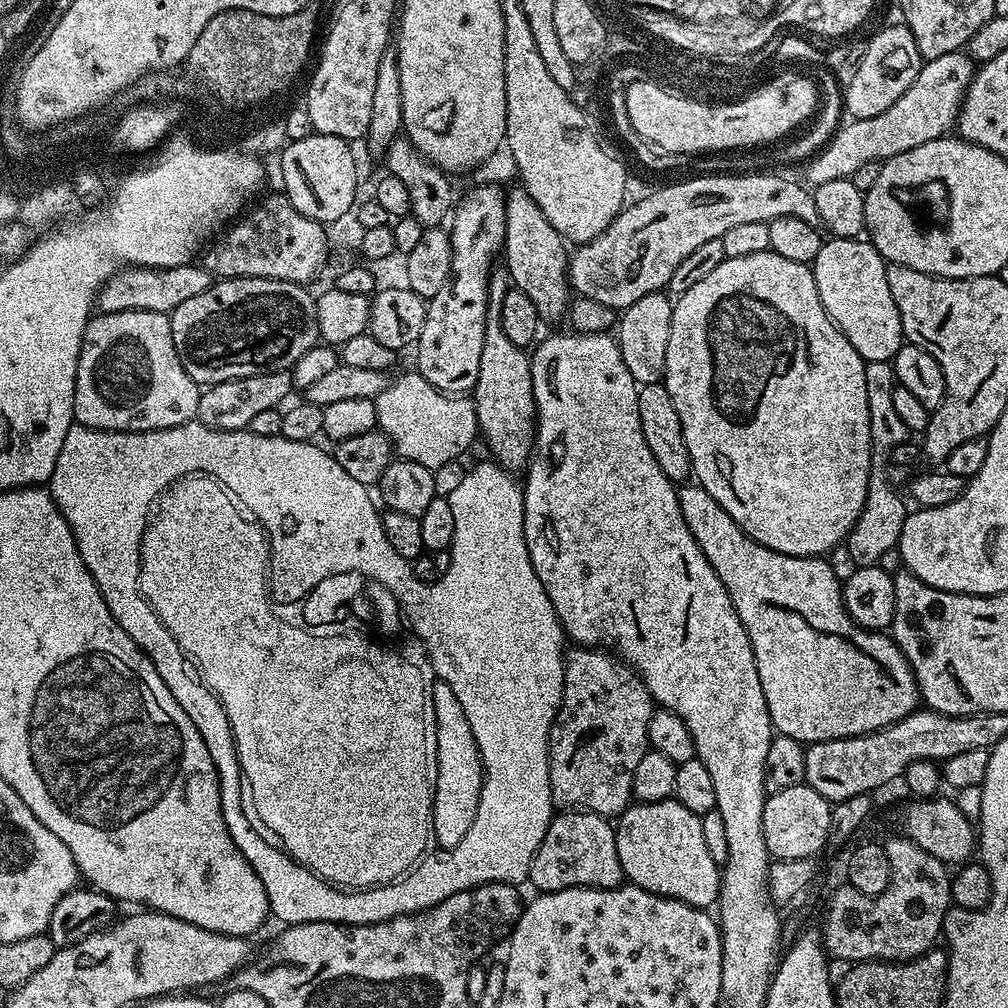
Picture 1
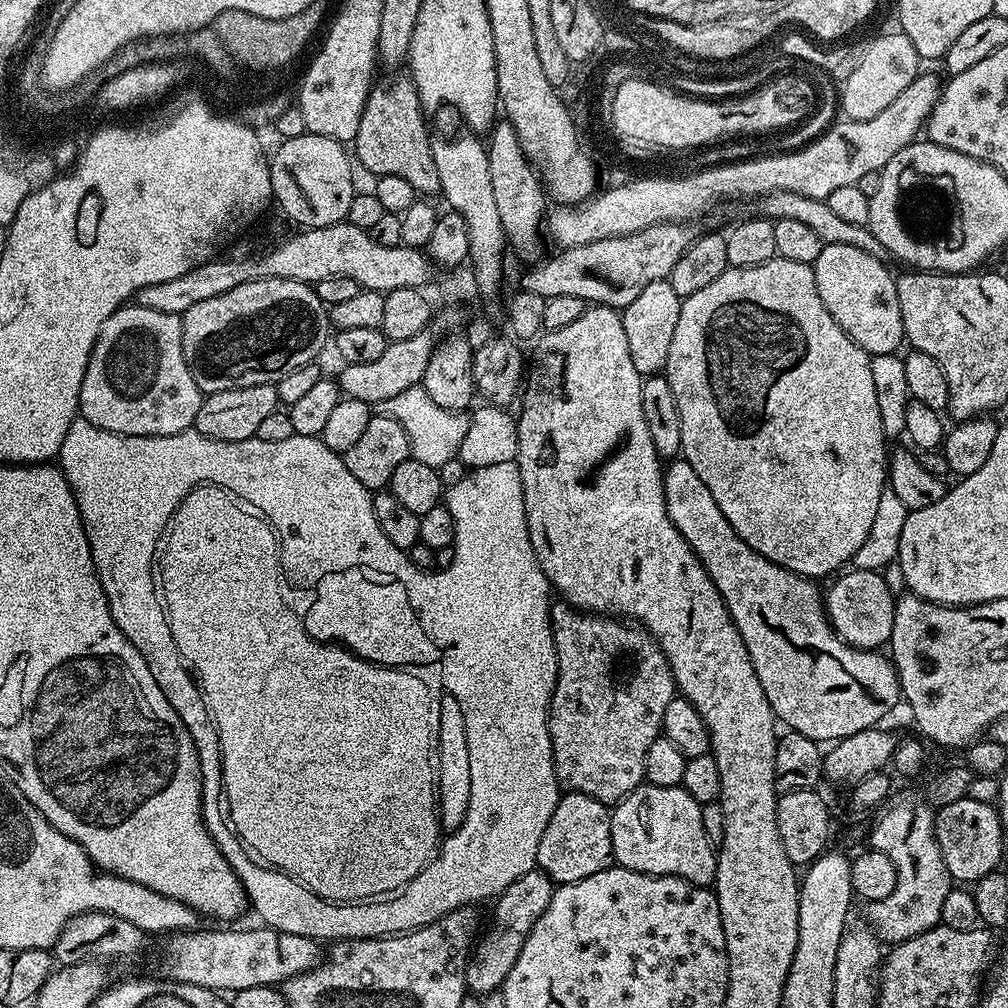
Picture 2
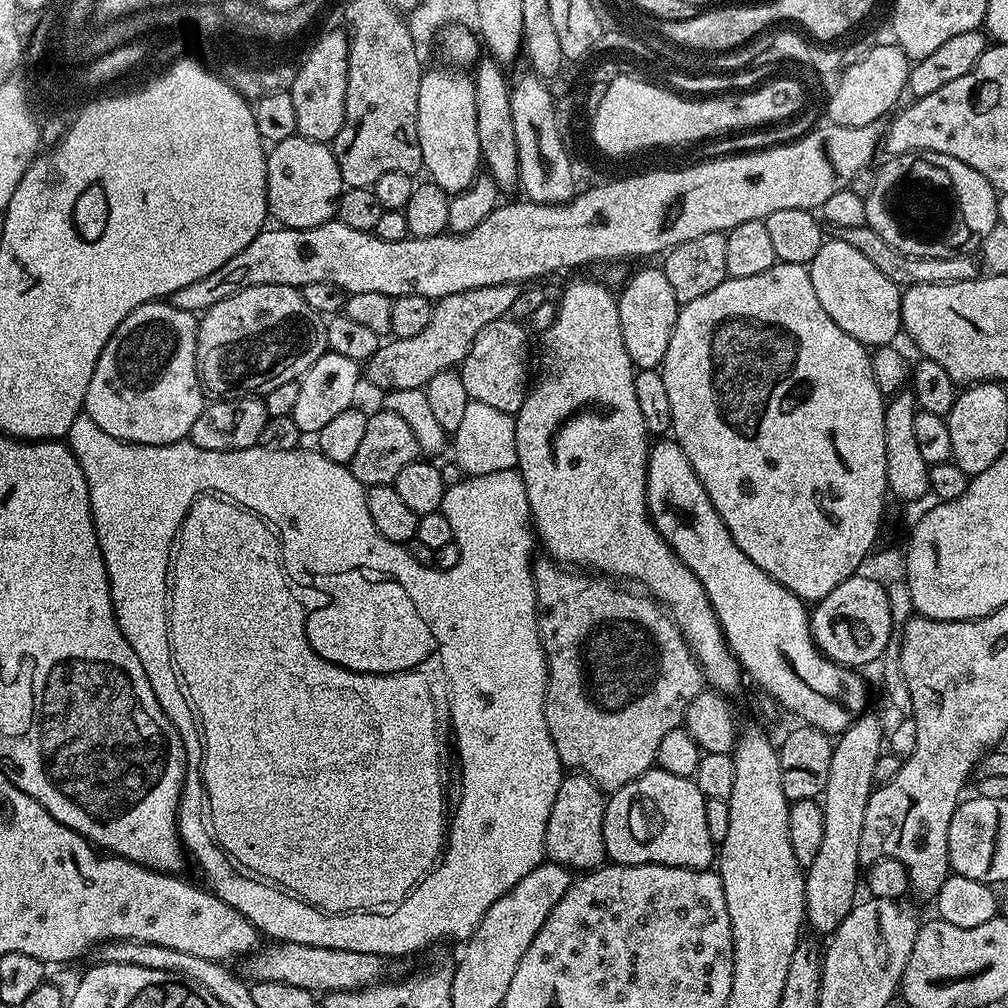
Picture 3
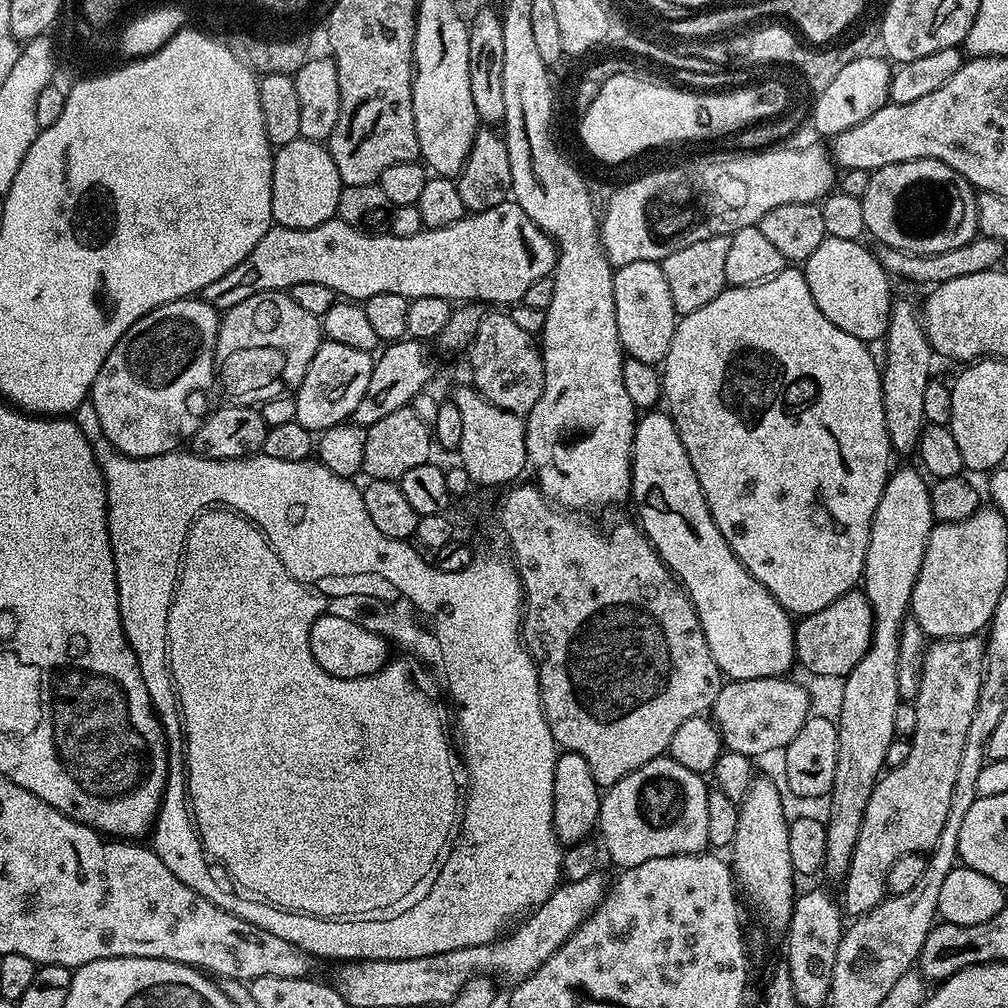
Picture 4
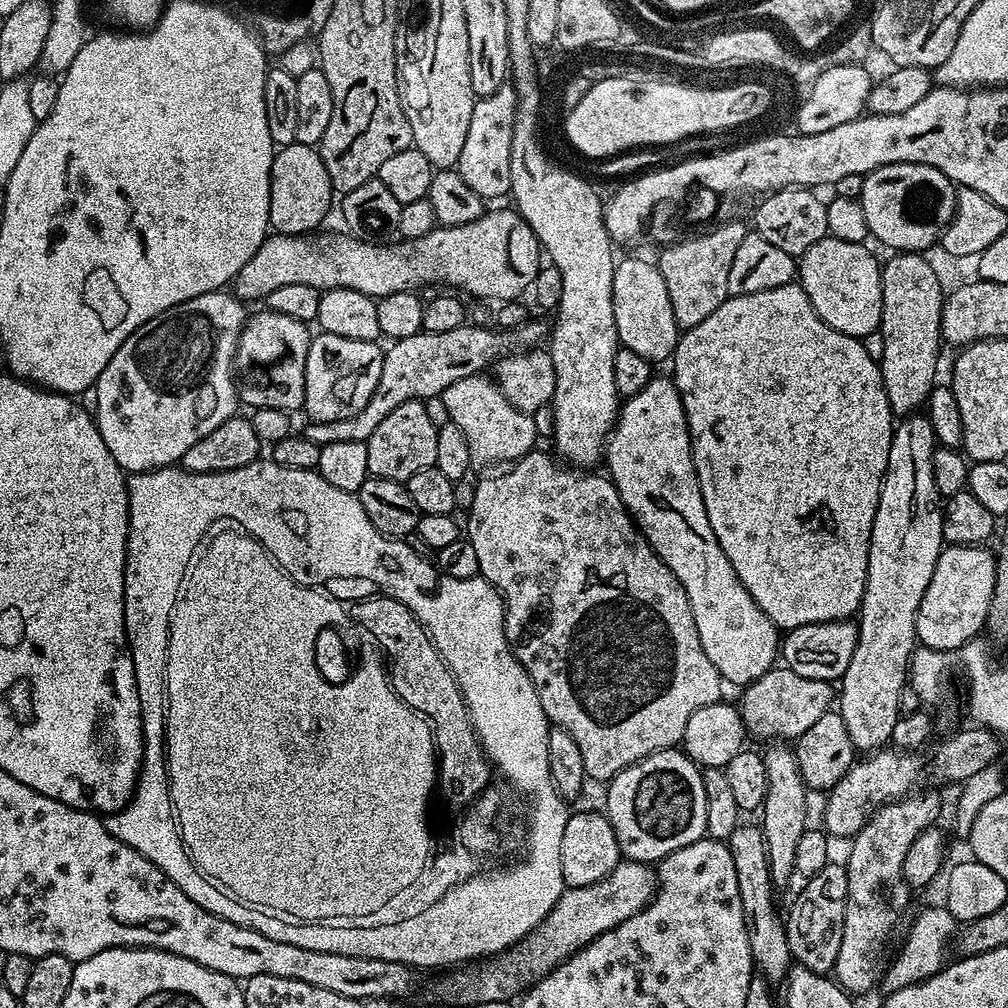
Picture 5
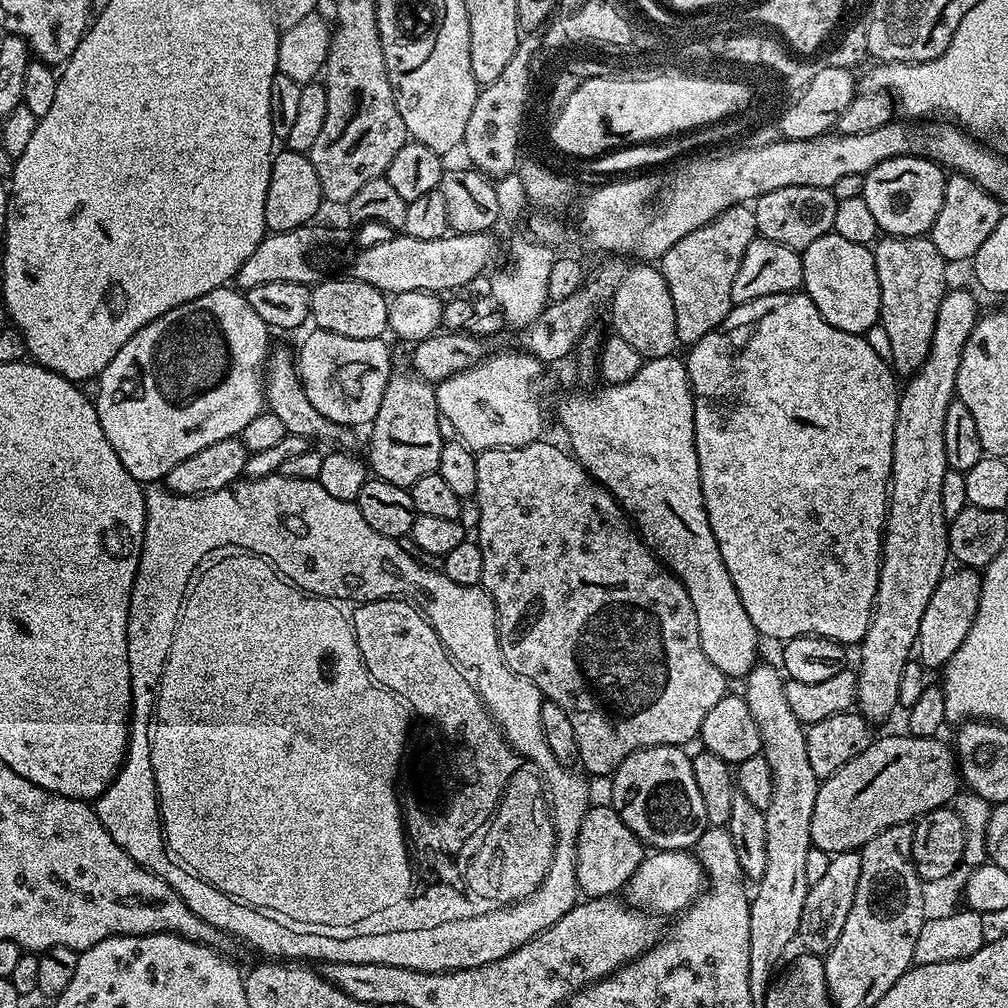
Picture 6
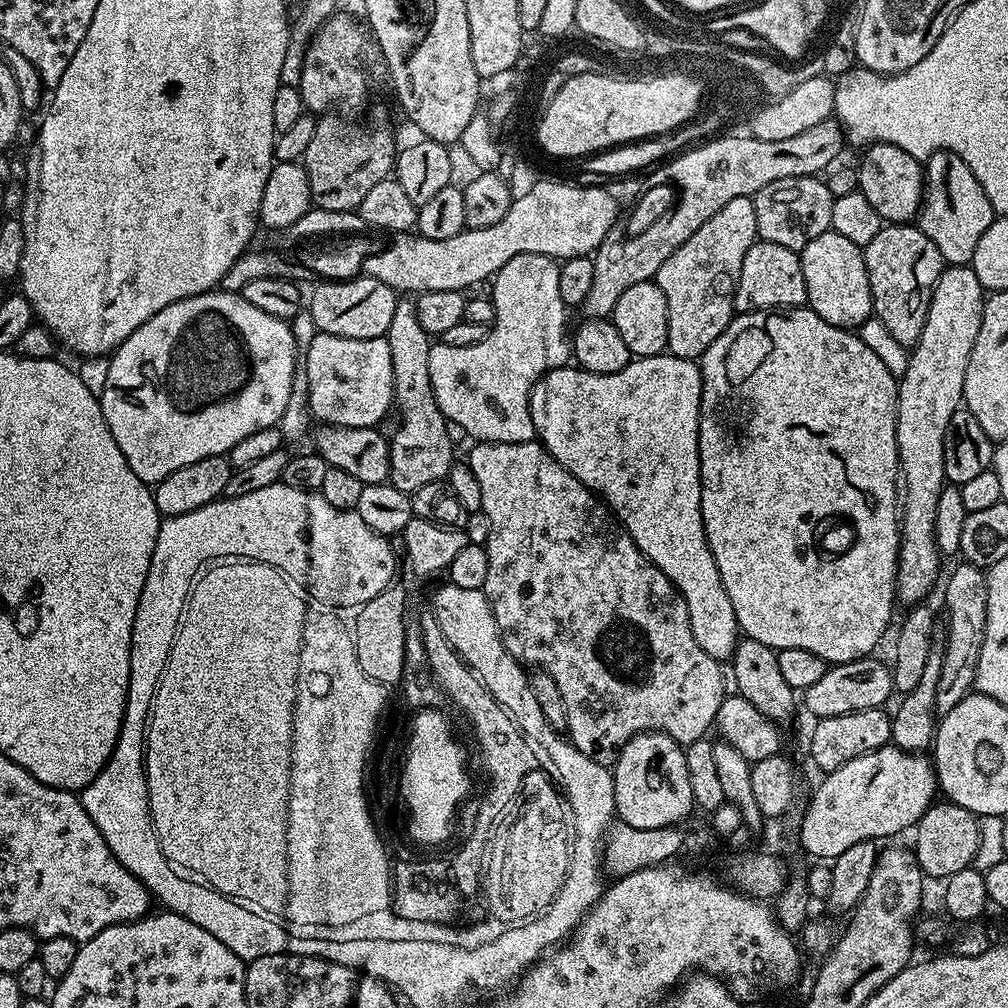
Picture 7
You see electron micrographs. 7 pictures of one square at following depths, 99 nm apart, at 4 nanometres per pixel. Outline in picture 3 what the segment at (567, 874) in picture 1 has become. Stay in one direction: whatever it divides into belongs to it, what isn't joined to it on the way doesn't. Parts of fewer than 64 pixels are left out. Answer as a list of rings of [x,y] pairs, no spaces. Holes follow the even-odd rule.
[[[568,774],[558,786],[554,806],[550,806],[550,818],[544,831],[544,851],[547,859],[571,870],[591,870],[605,863],[604,806],[605,793],[601,792],[590,777]]]

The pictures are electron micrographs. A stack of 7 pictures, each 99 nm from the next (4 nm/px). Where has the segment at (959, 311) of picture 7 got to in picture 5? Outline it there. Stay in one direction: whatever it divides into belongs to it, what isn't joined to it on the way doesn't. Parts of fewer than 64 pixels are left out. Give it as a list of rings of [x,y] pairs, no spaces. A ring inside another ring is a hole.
[[[909,414],[903,417],[903,419],[893,427],[888,465],[884,471],[884,480],[880,484],[880,497],[878,498],[878,506],[876,507],[872,529],[870,530],[870,542],[868,543],[868,573],[866,574],[866,586],[864,587],[864,597],[860,603],[858,627],[856,629],[858,642],[854,646],[854,658],[850,658],[850,666],[846,666],[846,674],[841,676],[838,681],[838,711],[842,718],[842,722],[846,722],[846,734],[850,734],[850,742],[852,743],[853,749],[860,754],[868,754],[873,750],[883,749],[885,745],[891,741],[892,735],[894,734],[894,722],[898,722],[898,718],[901,715],[900,707],[898,706],[898,698],[902,694],[904,687],[909,683],[912,653],[915,652],[918,647],[916,619],[918,618],[918,610],[922,602],[922,594],[926,592],[926,586],[930,586],[930,574],[934,572],[934,566],[940,557],[940,550],[945,547],[946,544],[943,536],[942,508],[939,503],[936,505],[938,493],[934,486],[934,468],[932,466],[932,455],[937,446],[936,435],[930,426],[927,415]]]

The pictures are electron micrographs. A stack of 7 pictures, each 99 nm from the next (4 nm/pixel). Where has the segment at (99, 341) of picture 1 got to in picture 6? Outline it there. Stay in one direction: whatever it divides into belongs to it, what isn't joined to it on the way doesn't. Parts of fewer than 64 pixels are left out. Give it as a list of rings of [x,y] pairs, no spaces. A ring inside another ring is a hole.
[[[225,286],[210,290],[210,294],[202,294],[202,298],[194,298],[190,302],[154,318],[154,322],[142,326],[142,330],[138,330],[138,334],[134,334],[130,338],[130,342],[126,342],[126,346],[122,346],[122,350],[118,350],[118,354],[114,354],[110,366],[106,366],[106,370],[98,377],[101,390],[94,403],[98,422],[102,422],[102,434],[106,434],[106,442],[110,442],[110,446],[114,446],[114,454],[118,454],[118,462],[122,462],[122,466],[126,466],[126,470],[130,470],[130,474],[135,480],[140,481],[144,486],[163,481],[164,476],[170,474],[170,470],[174,470],[174,466],[178,466],[178,462],[186,462],[186,458],[190,458],[190,454],[198,454],[198,450],[203,450],[205,446],[210,446],[214,442],[222,442],[222,438],[239,437],[240,432],[246,430],[249,422],[258,418],[260,412],[265,411],[262,369],[270,355],[268,335],[270,335],[268,324],[262,322],[262,318],[258,318],[258,313],[254,311],[254,306],[250,306],[247,295],[235,287]]]

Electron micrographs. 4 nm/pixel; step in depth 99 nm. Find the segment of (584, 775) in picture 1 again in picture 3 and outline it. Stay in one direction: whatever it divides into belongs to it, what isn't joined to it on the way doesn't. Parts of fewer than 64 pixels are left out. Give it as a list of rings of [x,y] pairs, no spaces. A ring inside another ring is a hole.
[[[543,558],[544,560],[537,559],[532,566],[532,577],[536,583],[536,621],[538,622],[538,634],[540,635],[540,641],[544,647],[544,657],[548,663],[548,685],[546,686],[546,694],[544,695],[544,717],[546,718],[546,726],[550,730],[550,738],[554,742],[554,750],[558,750],[558,758],[561,765],[565,769],[575,770],[577,773],[590,777],[594,783],[599,786],[601,792],[605,794],[611,794],[617,792],[622,786],[626,786],[630,782],[634,782],[639,778],[643,772],[648,771],[656,763],[656,755],[658,754],[658,746],[662,743],[662,738],[665,734],[670,734],[670,730],[681,727],[684,722],[684,715],[686,714],[686,706],[690,706],[690,702],[694,702],[694,698],[698,698],[698,694],[705,691],[706,681],[704,678],[704,672],[700,668],[700,663],[696,660],[696,656],[692,653],[684,636],[678,630],[678,626],[672,621],[672,617],[668,615],[663,604],[652,599],[651,596],[645,594],[643,591],[635,590],[631,592],[631,587],[621,586],[615,579],[605,578],[600,574],[593,574],[588,570],[573,570],[571,567],[565,566],[551,558]]]

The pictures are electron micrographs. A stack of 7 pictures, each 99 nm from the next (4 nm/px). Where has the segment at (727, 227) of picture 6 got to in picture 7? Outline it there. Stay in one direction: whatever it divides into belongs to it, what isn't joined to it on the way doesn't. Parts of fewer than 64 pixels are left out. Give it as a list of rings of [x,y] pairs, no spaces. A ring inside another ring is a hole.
[[[751,196],[726,202],[710,222],[702,222],[702,226],[662,262],[654,283],[666,294],[666,310],[670,310],[667,351],[671,355],[699,361],[710,342],[714,342],[731,322],[742,261],[746,258],[746,250],[758,239],[752,202]]]

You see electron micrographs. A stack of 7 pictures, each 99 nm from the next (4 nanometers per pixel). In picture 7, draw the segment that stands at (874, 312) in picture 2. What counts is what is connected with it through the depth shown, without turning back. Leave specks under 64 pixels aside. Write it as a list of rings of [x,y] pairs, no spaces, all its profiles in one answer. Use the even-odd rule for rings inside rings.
[[[831,230],[818,234],[814,242],[799,249],[802,274],[808,291],[807,307],[812,308],[826,322],[839,328],[859,329],[873,315],[870,278],[866,274],[864,249],[850,238]]]

